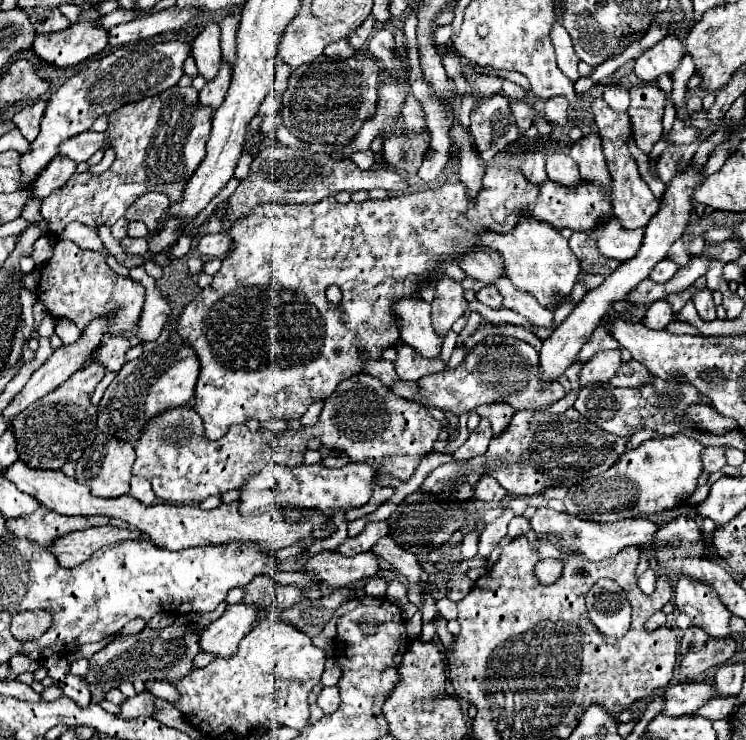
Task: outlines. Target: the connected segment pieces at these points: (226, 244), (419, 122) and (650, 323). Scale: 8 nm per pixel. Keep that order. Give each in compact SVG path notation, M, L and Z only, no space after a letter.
M206 234L198 242L198 252L204 258L224 258L230 248L234 248L234 240L228 234Z
M410 92L406 94L402 116L404 116L404 126L406 128L418 130L418 128L424 128L426 126L426 118L424 118L422 106L420 106L420 102L416 102L416 98Z
M660 300L660 302L654 302L652 306L648 306L644 324L654 330L664 330L666 324L672 320L672 316L674 316L672 306L666 300Z

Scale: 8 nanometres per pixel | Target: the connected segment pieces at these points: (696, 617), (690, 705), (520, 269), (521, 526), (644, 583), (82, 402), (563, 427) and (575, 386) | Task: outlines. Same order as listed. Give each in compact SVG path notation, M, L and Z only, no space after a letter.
M680 576L676 582L676 606L680 612L688 614L694 624L704 628L710 636L730 636L728 620L730 612L714 596L714 590L708 584L700 584L700 580L690 580L690 576Z
M686 682L668 686L666 690L666 704L664 714L670 716L682 716L682 714L694 714L698 708L702 708L706 702L716 698L718 692L708 682Z
M522 214L516 222L516 226L506 234L494 234L494 232L482 232L480 242L500 252L504 274L512 280L512 284L524 292L530 292L544 308L556 310L558 300L562 296L568 296L578 280L580 264L578 258L574 258L568 240L550 224L536 220L530 214Z
M516 516L512 522L510 522L510 526L508 526L508 534L512 536L512 538L518 538L518 536L525 536L527 532L531 529L529 526L530 522L523 516Z
M646 570L640 578L638 578L638 586L640 586L640 590L644 592L644 594L652 594L654 592L654 584L656 584L656 574L654 574L654 570Z
M92 362L90 366L72 374L64 384L56 390L40 398L38 402L30 404L10 422L14 438L16 438L16 452L22 462L30 468L42 470L60 470L66 462L80 460L82 452L94 442L96 438L96 406L92 406L90 398L104 378L106 370Z
M568 408L564 414L536 414L534 410L516 412L510 420L510 428L502 436L492 438L486 454L470 458L464 462L450 460L448 464L432 470L422 482L420 490L436 500L472 500L474 484L478 476L494 476L498 484L508 494L534 496L550 486L570 488L580 482L584 476L598 476L606 472L624 452L628 438L620 438L608 432L602 432L596 424L590 424L576 412Z
M576 359L574 363L570 367L568 367L565 372L565 375L571 383L571 388L573 391L580 390L579 373L582 369L582 366L583 365L578 362L578 359Z

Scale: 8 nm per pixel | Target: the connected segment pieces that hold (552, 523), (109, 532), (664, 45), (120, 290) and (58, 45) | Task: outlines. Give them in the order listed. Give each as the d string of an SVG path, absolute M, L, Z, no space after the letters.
M540 508L534 514L534 532L538 536L546 536L550 542L556 542L564 548L582 550L582 556L588 560L606 560L616 556L624 546L636 544L636 546L650 546L654 542L654 532L658 532L658 526L648 518L628 518L628 520L616 520L616 522L588 522L580 520L570 514L560 514L552 508Z
M98 526L98 528L60 536L52 544L52 554L56 556L58 564L62 564L62 568L74 568L86 562L92 556L92 552L100 550L102 546L124 542L124 540L136 540L138 536L140 536L138 530L130 532L130 530L120 530L112 526Z
M666 36L654 48L642 52L634 64L634 74L642 84L652 84L660 74L670 74L684 58L684 46L676 36Z
M58 240L52 258L42 268L38 298L44 302L46 310L52 316L66 318L80 330L98 316L116 316L114 320L110 320L110 334L116 336L138 326L146 290L132 278L116 276L116 272L112 272L112 268L106 264L106 258L98 252L82 250L72 240Z
M92 6L92 8L84 10L82 16L80 16L80 20L74 22L74 24L70 24L64 32L46 34L46 36L38 34L36 40L34 40L34 54L42 62L46 62L50 66L56 66L56 68L70 68L70 66L76 66L76 64L80 64L80 62L84 62L84 60L100 54L108 46L108 30L96 26L94 20L98 16L100 14L96 12L96 6Z

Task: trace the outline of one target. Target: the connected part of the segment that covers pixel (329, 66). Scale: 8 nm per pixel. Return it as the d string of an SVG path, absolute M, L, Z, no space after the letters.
M318 56L290 76L288 90L282 96L280 116L284 126L304 142L324 142L346 146L362 124L374 116L378 88L378 62L370 56L352 56L348 60L334 60Z

